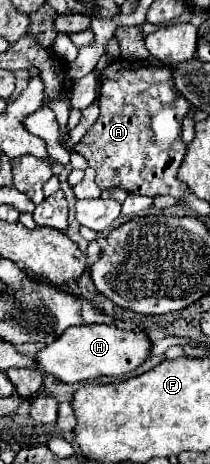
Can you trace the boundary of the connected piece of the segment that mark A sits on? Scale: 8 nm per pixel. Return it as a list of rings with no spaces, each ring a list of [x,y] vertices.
[[[115,58],[103,70],[103,100],[99,100],[99,108],[101,108],[101,114],[99,114],[97,122],[75,146],[75,150],[87,158],[89,166],[97,170],[97,184],[103,190],[117,186],[127,192],[135,192],[135,194],[143,194],[143,196],[151,196],[151,198],[161,196],[161,194],[181,198],[187,192],[187,186],[177,178],[177,170],[183,162],[183,154],[185,154],[187,146],[181,140],[181,136],[175,136],[175,138],[157,136],[151,128],[153,126],[151,118],[163,110],[171,110],[175,114],[177,122],[181,122],[185,118],[185,114],[191,110],[191,106],[187,106],[185,98],[179,94],[179,90],[173,84],[173,66],[167,66],[161,62],[145,62],[139,66],[137,60]]]

